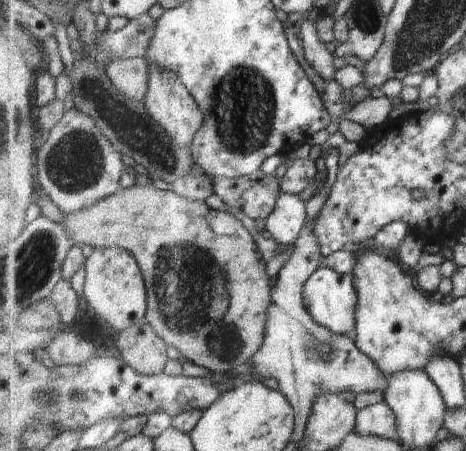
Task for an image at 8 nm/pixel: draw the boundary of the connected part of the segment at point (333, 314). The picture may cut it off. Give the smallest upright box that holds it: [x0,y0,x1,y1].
[304,264,360,336]

